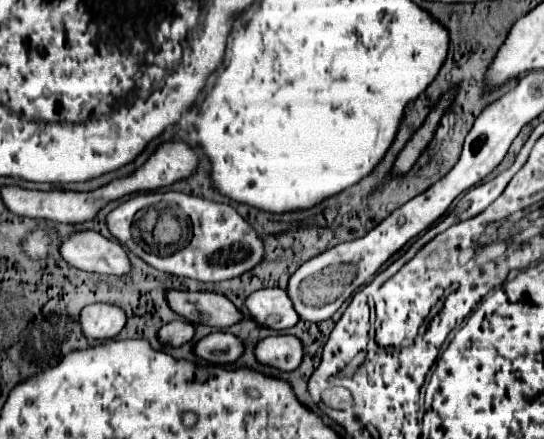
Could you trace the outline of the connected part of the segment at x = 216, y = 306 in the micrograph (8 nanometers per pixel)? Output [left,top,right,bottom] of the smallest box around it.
[164,289,240,329]

